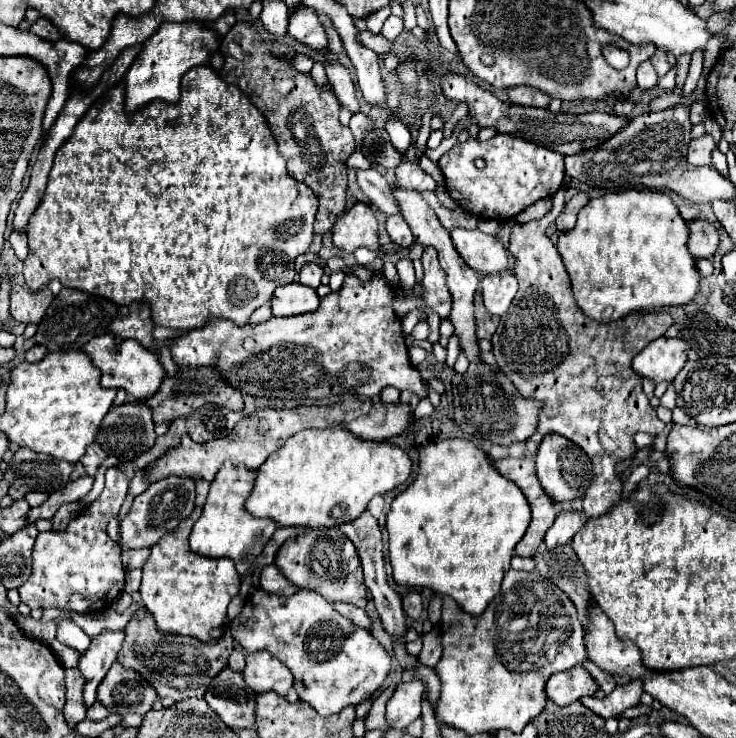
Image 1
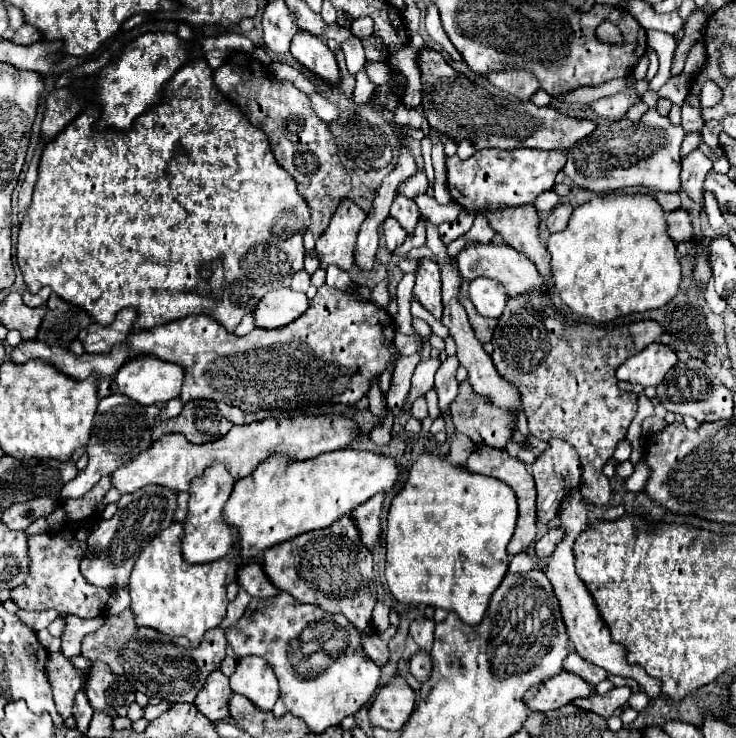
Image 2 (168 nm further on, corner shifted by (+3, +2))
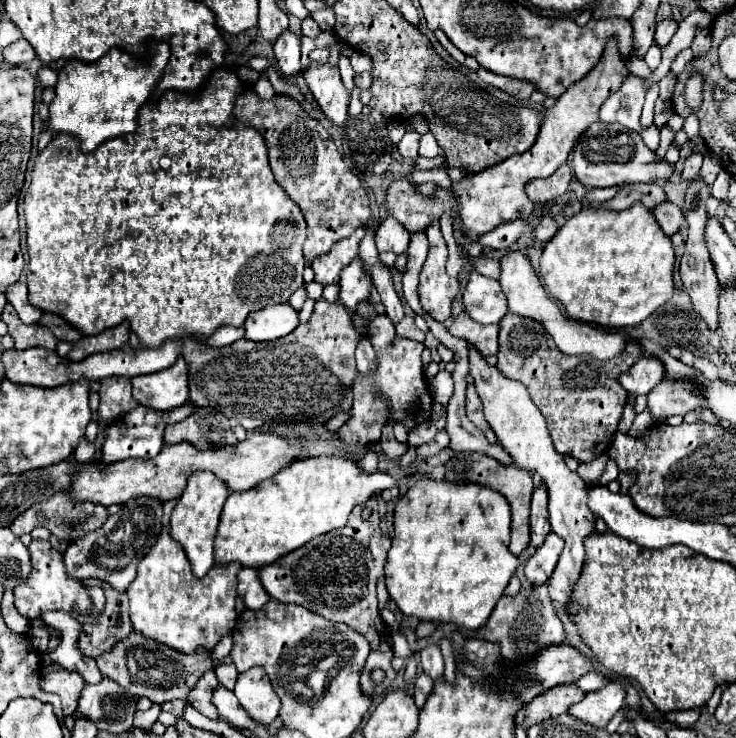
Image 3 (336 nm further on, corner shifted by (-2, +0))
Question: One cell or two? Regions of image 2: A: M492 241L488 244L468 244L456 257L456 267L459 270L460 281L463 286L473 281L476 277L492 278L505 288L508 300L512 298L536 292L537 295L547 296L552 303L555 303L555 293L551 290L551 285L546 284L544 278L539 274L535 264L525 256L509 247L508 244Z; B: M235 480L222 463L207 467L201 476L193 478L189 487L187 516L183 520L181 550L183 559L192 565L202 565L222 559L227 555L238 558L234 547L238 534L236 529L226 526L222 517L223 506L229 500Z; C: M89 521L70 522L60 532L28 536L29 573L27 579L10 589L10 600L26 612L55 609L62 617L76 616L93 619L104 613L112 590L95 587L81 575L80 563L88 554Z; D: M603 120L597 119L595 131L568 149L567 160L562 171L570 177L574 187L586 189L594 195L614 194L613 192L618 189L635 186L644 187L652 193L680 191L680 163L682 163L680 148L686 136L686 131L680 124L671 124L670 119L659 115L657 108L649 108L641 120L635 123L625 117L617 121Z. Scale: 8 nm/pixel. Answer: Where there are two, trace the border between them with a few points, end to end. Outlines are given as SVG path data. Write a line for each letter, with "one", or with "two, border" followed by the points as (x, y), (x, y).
A: one
B: one
C: one
D: one

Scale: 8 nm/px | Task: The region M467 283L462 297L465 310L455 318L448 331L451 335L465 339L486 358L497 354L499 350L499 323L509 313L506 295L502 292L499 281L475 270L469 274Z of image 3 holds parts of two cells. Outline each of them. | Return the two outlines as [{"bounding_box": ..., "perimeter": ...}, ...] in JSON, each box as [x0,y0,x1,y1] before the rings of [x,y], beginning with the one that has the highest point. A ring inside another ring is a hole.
[{"bounding_box":[463,270,509,324],"perimeter":[[[475,270],[468,276],[463,292],[463,306],[472,320],[482,324],[499,324],[509,313],[506,295],[496,279]]]},{"bounding_box":[448,310,499,357],"perimeter":[[[467,310],[455,318],[454,324],[448,328],[451,335],[465,339],[480,351],[483,357],[497,354],[499,350],[499,324],[482,324],[472,320]]]}]

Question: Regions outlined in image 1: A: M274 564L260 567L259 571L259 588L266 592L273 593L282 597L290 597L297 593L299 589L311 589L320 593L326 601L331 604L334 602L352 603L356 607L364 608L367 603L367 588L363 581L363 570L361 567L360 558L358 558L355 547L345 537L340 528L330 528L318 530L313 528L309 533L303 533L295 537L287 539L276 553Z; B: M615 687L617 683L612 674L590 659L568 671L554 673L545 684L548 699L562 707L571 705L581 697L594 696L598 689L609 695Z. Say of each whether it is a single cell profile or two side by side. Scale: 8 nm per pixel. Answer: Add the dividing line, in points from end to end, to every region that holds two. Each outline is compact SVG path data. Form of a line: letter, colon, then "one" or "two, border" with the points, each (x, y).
A: two, border (274, 563), (286, 577), (299, 588)
B: two, border (583, 664), (591, 676), (599, 688)

